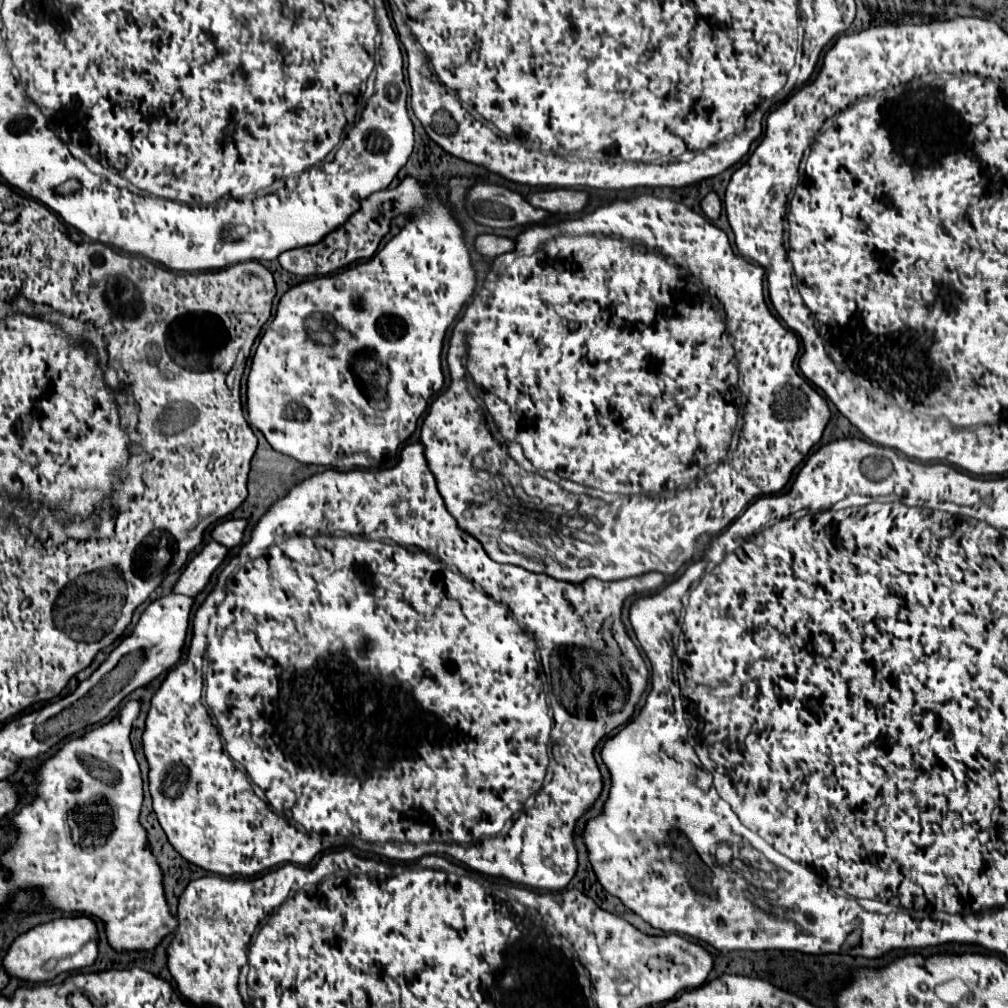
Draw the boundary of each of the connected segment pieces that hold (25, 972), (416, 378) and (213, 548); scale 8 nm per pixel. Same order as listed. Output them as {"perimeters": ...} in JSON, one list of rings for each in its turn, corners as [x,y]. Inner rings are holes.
{"perimeters":[[[[87,916],[55,918],[47,924],[31,928],[29,932],[17,938],[7,950],[7,956],[3,958],[3,970],[11,978],[33,982],[33,984],[43,984],[43,982],[53,980],[61,972],[73,972],[73,970],[87,968],[95,962],[95,958],[97,958],[97,928],[93,920]],[[51,958],[57,958],[57,966],[51,972],[45,972],[43,964]]],[[[415,178],[403,180],[396,188],[399,188],[399,192],[403,192],[403,198],[405,198],[406,208],[403,212],[413,214],[409,224],[405,224],[405,228],[393,240],[389,240],[383,250],[373,254],[371,260],[365,260],[353,268],[347,268],[347,270],[331,274],[331,276],[305,280],[299,286],[289,288],[281,296],[279,304],[277,304],[275,318],[269,324],[269,328],[265,330],[265,334],[261,336],[261,342],[255,350],[253,360],[251,360],[251,370],[249,370],[249,378],[247,378],[247,416],[249,416],[249,422],[263,432],[263,436],[267,438],[267,442],[271,444],[273,450],[283,452],[301,464],[319,464],[319,466],[333,466],[333,468],[341,468],[341,470],[351,470],[351,468],[373,468],[373,466],[381,464],[385,458],[393,458],[397,454],[397,448],[415,432],[417,420],[427,410],[429,398],[443,388],[443,372],[441,372],[443,338],[445,338],[447,328],[453,324],[455,316],[459,314],[459,310],[467,302],[467,298],[473,294],[475,270],[473,270],[469,252],[467,252],[465,242],[463,242],[463,230],[453,220],[451,208],[443,204],[447,198],[447,190],[443,186],[425,190],[425,186],[421,186]],[[371,362],[377,366],[387,366],[387,370],[391,372],[385,394],[379,394],[379,388],[373,386],[373,380],[369,384],[361,384],[361,374],[359,374],[361,368],[357,368],[357,372],[353,370],[353,366],[371,366]]],[[[207,542],[199,554],[191,558],[183,574],[179,576],[177,584],[173,586],[175,594],[183,596],[197,596],[209,582],[211,574],[217,570],[217,566],[225,560],[227,548],[221,546],[219,542]]]]}

